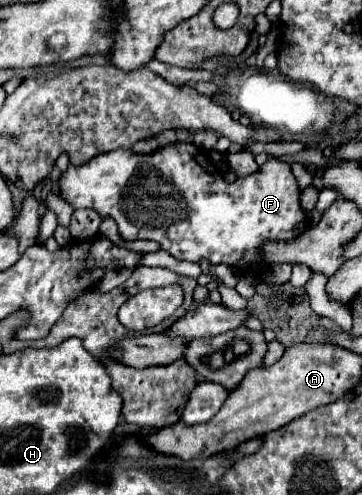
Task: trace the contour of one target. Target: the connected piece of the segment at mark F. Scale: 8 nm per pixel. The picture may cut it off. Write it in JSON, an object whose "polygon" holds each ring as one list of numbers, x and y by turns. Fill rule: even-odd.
{"polygon":[[171,143,161,147,161,151,153,151,149,155,135,153,131,149,115,149,111,153,94,157,87,165,81,167,69,165,67,171,63,171,59,177,59,195,73,209,85,207,97,211,101,219,109,219,109,217,115,219,119,227,119,235,125,241,135,241,135,239,157,241,161,249,165,249,169,255,173,255,179,261,201,263,201,259,207,259,211,265,229,265,233,269,239,269,241,273,245,273,251,267,253,273,259,271,259,275,267,273,269,277,275,277,275,285,283,285,289,281,293,265,291,263,269,265,263,259,265,243,295,239,307,229,305,225,307,219,299,207,301,189,297,187,297,181,287,163,281,163,279,159,271,157,255,173,237,177,235,181,227,181,227,177,223,177,223,173,209,159,209,153,193,143],[131,177,133,177,133,187,127,185],[123,199,131,199,131,203,123,205]]}

